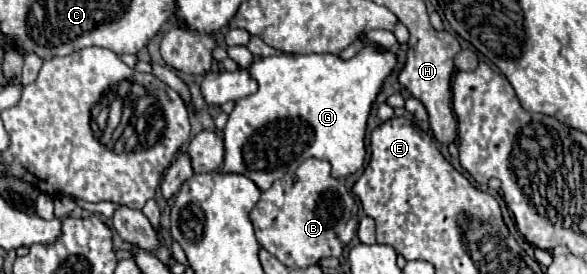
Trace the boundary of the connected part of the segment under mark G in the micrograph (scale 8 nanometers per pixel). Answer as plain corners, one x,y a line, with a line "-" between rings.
360,34
358,40
364,44
350,60
342,60
338,54
274,54
256,60
250,66
250,72
258,82
258,92
240,98
230,112
230,120
224,128
226,156
222,172
246,174
260,190
268,190
274,180
286,174
286,168
298,168
308,158
328,160
332,164
332,176
336,178
360,170
366,158
364,138
370,110
398,58
394,52
380,50
380,44
366,42
366,34

